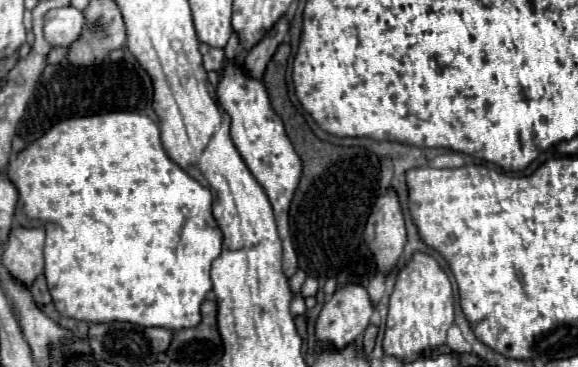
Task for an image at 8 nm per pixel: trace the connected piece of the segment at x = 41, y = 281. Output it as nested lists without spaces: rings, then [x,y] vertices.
[[[43,274],[33,282],[31,292],[33,292],[33,298],[35,298],[35,302],[37,302],[39,306],[45,306],[45,304],[51,302],[51,294],[49,294],[49,290],[47,290],[47,282],[45,282],[45,276],[43,276]]]

